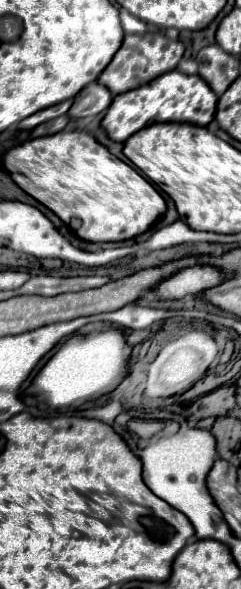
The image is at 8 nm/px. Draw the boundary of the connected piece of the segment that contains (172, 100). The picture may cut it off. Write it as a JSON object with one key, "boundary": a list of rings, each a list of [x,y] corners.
{"boundary":[[[172,70],[140,86],[138,90],[114,96],[112,104],[106,110],[106,116],[102,118],[102,128],[114,142],[124,142],[140,128],[156,122],[190,122],[196,126],[208,126],[214,118],[216,102],[216,94],[212,94],[212,88],[200,76],[188,76]]]}

